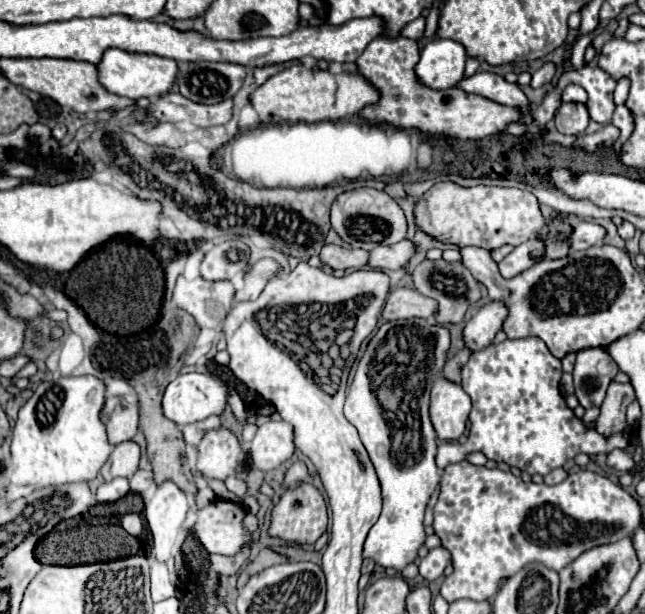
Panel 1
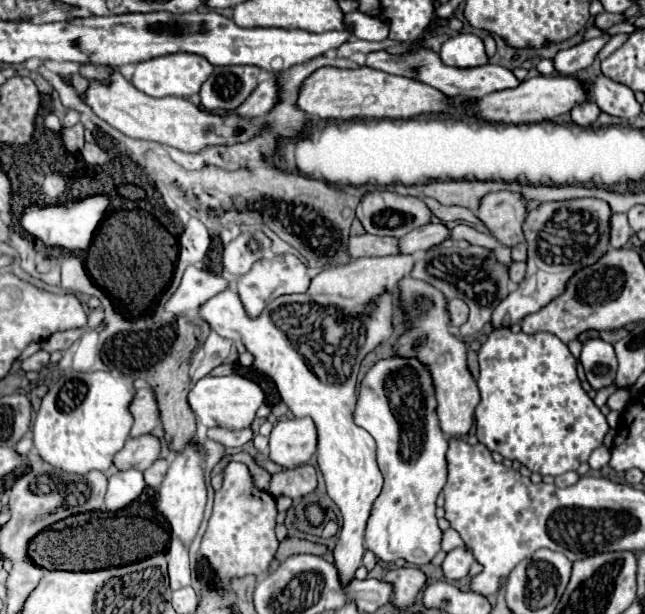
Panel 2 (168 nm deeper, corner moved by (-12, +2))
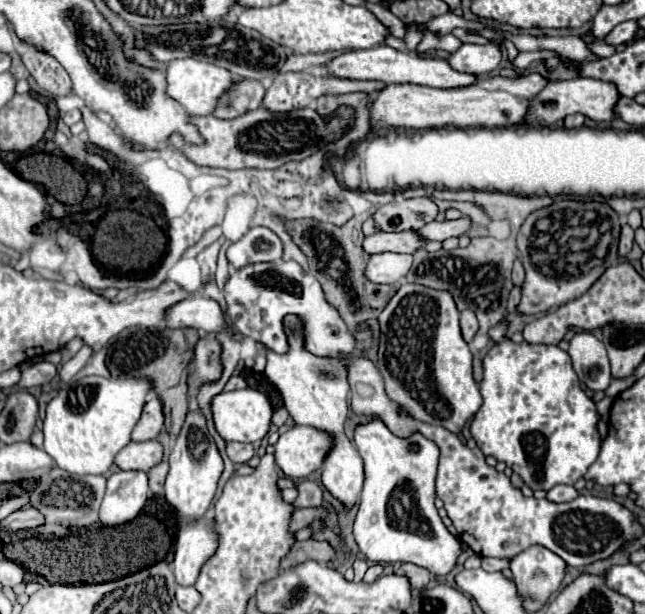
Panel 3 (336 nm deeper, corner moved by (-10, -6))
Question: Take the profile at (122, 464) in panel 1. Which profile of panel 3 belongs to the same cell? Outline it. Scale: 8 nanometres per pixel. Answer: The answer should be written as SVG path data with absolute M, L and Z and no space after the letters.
M130 441L118 455L116 465L122 471L150 471L162 461L162 445L158 441Z

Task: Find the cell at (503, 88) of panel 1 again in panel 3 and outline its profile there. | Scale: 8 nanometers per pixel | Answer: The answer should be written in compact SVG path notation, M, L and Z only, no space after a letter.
M380 45L374 49L362 49L362 51L350 51L342 53L334 61L326 65L328 73L342 79L360 79L360 81L382 81L382 83L414 83L414 85L426 85L436 89L458 89L458 87L470 87L476 83L476 77L470 73L454 71L448 61L434 59L434 57L420 57L408 51L396 51L392 47Z

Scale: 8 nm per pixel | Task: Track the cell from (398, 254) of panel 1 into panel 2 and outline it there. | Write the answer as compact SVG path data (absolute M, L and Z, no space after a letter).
M426 223L424 227L418 227L400 239L400 253L426 251L432 245L442 243L448 237L448 233L450 229L444 223Z

